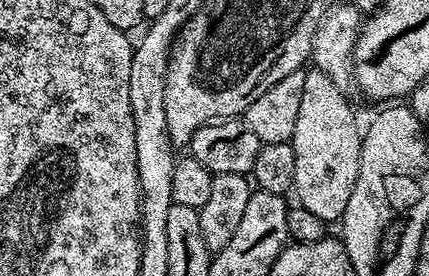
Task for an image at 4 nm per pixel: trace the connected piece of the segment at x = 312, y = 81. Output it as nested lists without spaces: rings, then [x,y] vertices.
[[[317,69],[306,71],[304,77],[304,93],[300,96],[300,114],[296,117],[296,129],[290,143],[296,153],[296,177],[293,194],[298,194],[297,202],[304,209],[316,213],[330,225],[341,220],[344,209],[348,209],[348,200],[352,198],[352,189],[356,189],[356,177],[360,173],[360,157],[362,156],[363,132],[358,131],[358,119],[350,108],[347,92],[336,89],[336,81],[328,77],[328,73]]]

